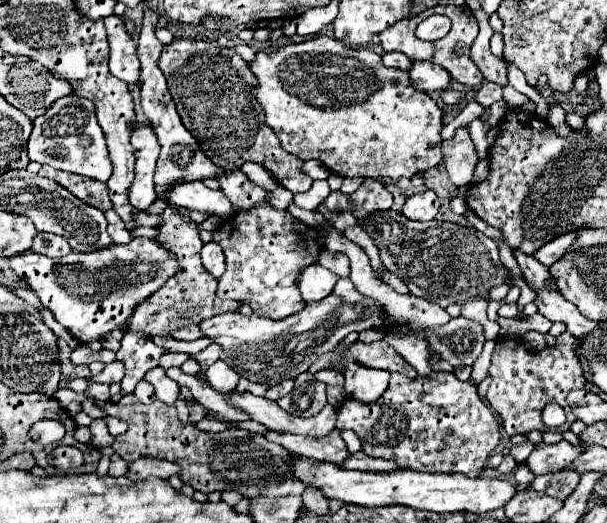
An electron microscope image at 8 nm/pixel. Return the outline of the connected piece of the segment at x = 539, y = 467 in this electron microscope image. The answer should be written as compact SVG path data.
M562 440L558 444L544 444L540 442L534 452L528 456L526 464L534 474L548 474L548 472L560 472L562 468L570 466L574 458L578 458L580 452L576 452L576 446Z

